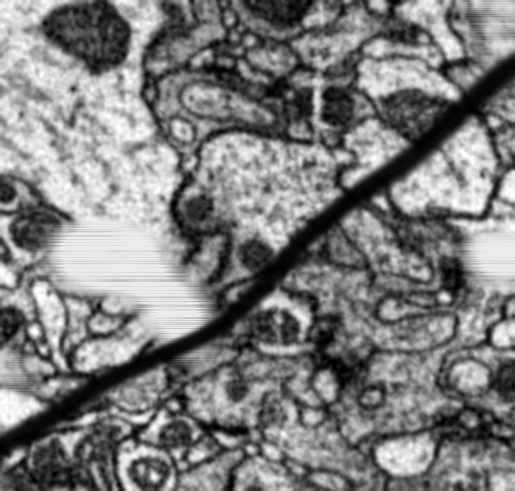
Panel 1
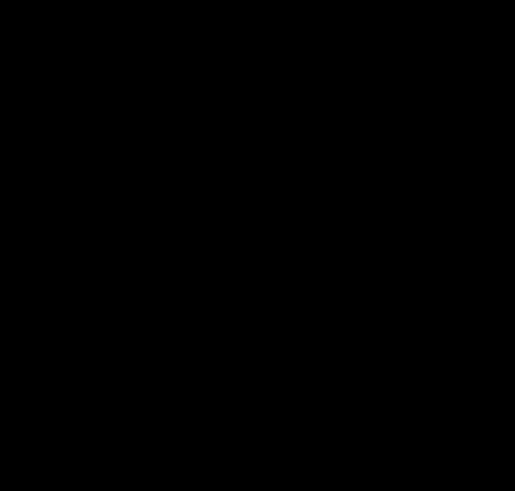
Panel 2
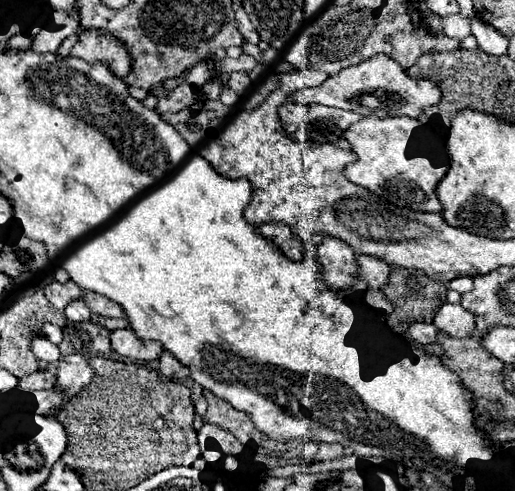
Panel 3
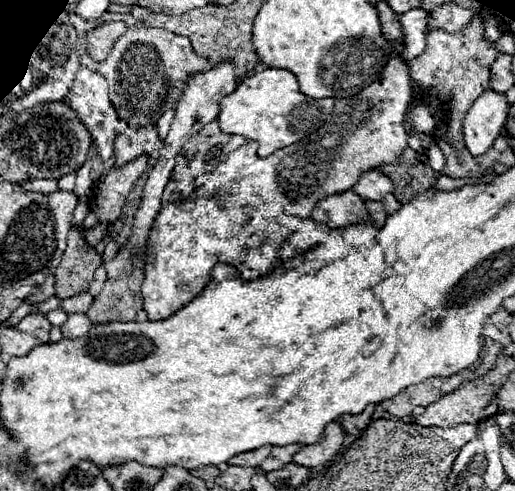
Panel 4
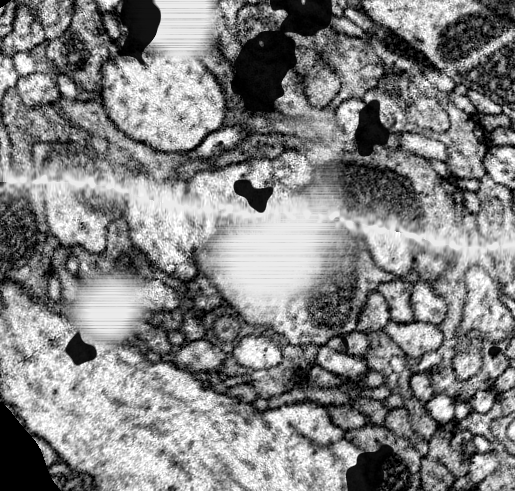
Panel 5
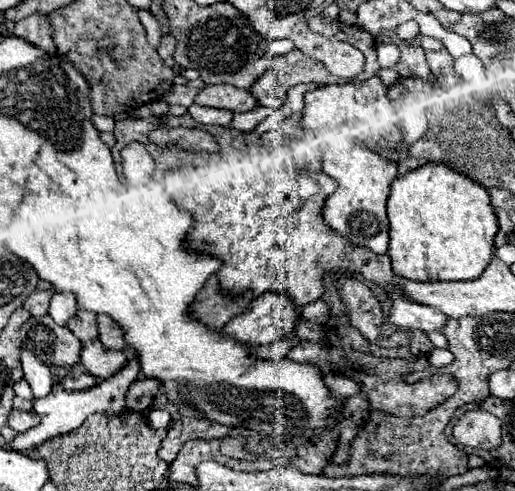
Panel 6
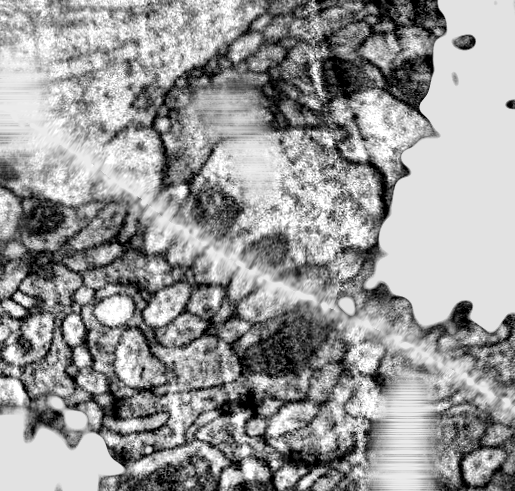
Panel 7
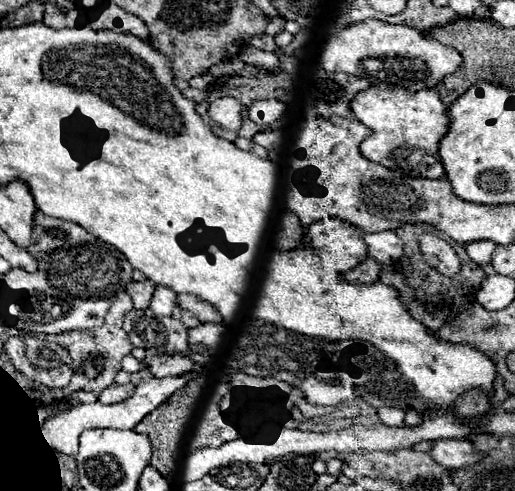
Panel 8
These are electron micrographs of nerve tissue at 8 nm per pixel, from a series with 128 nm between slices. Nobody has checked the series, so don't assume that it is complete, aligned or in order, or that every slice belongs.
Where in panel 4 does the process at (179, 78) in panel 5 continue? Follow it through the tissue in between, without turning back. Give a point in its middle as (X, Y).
(324, 34)

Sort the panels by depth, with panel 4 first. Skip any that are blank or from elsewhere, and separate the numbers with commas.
4, 3, 8, 6, 1, 7, 5

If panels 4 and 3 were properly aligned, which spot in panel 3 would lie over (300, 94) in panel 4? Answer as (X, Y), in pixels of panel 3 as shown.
(436, 183)

